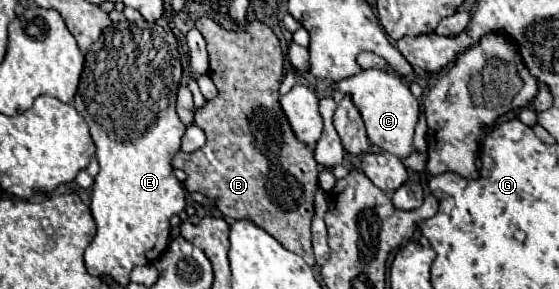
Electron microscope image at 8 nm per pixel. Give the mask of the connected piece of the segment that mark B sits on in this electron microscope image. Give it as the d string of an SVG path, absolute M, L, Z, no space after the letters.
M199 17L195 27L207 41L209 51L209 73L213 83L219 89L219 95L207 101L197 113L195 123L205 131L207 143L193 151L175 153L173 167L179 167L187 173L185 189L189 193L199 191L205 197L215 201L215 209L221 211L223 217L229 219L249 219L269 235L275 235L283 247L295 251L305 259L309 267L315 265L313 245L311 245L311 217L313 217L313 197L319 189L317 183L317 161L313 159L313 151L301 143L279 105L279 85L283 79L283 53L279 47L277 35L265 23L253 19L245 25L245 29L225 29L211 17Z

